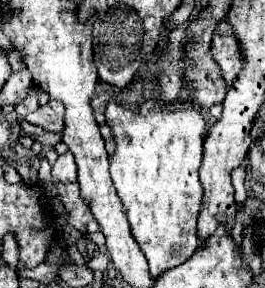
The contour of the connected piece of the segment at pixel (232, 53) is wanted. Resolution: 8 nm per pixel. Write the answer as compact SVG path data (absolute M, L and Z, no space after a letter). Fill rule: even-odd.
M220 20L216 24L216 30L212 34L212 56L222 68L224 80L230 86L234 78L238 78L238 72L246 58L242 58L242 46L238 44L234 28L230 28L228 20Z

